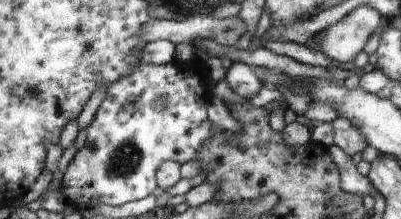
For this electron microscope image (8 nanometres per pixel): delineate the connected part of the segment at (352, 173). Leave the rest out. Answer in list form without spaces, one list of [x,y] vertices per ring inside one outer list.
[[[332,144],[328,147],[331,155],[331,160],[335,162],[335,166],[339,169],[340,180],[342,182],[342,188],[346,190],[347,194],[359,194],[359,196],[368,196],[368,198],[372,199],[370,196],[371,192],[373,192],[373,184],[369,182],[369,179],[366,176],[361,175],[359,170],[356,167],[356,159],[351,156],[347,156],[341,148]]]

